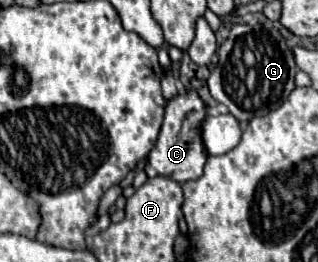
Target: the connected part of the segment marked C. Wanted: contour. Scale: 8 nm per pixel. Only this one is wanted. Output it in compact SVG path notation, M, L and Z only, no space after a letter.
M188 91L184 95L176 95L174 99L170 99L166 103L166 113L164 113L164 123L162 123L162 131L158 135L158 143L156 147L148 153L148 165L146 165L146 173L148 177L170 177L176 183L186 183L190 179L198 179L202 175L204 163L206 163L206 151L202 145L202 137L200 137L200 125L206 117L206 105L202 103L202 99Z

